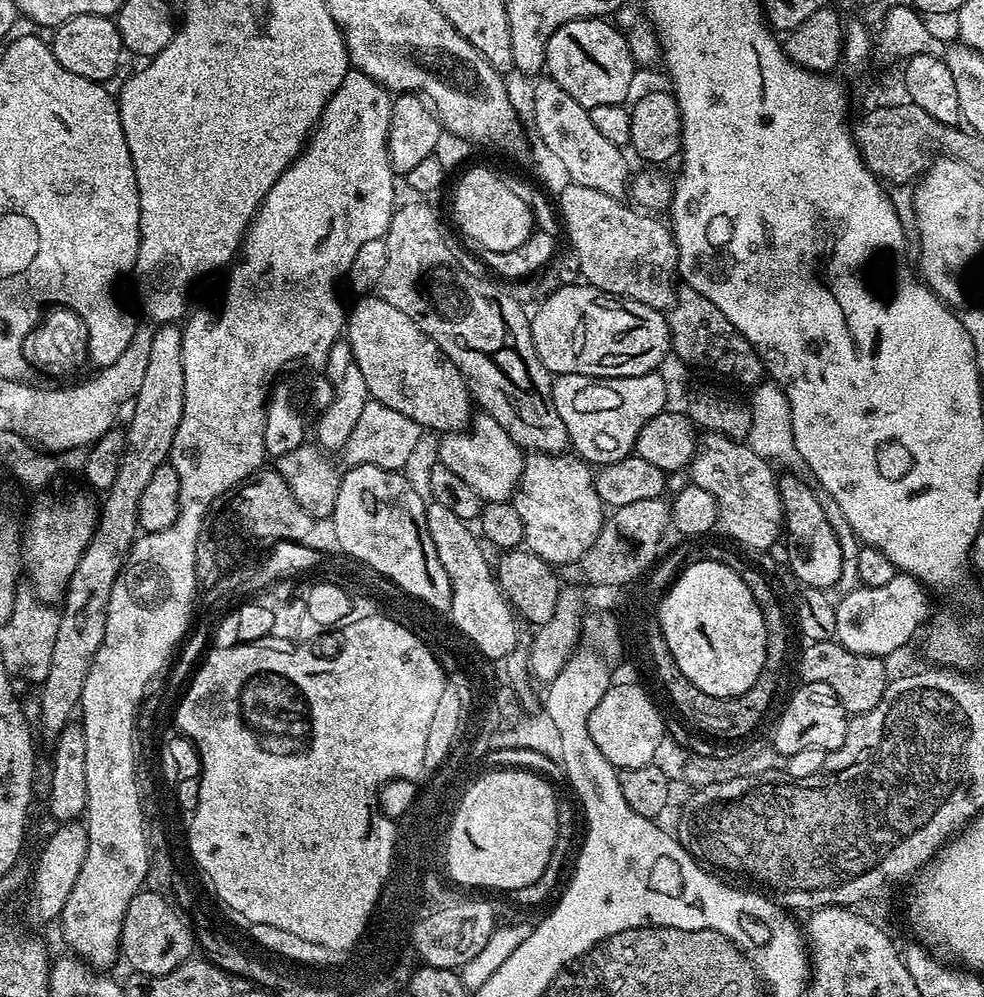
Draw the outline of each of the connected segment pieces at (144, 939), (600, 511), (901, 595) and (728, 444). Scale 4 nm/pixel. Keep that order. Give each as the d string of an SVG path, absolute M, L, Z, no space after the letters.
M141 890L128 903L122 918L120 956L132 967L133 973L141 972L147 976L170 974L170 970L182 966L193 955L194 942L192 946L192 932L188 926L189 921L169 897L161 896L155 890Z
M529 451L524 457L520 480L516 483L514 503L518 510L518 518L522 518L524 544L527 551L553 566L563 566L586 555L595 544L600 527L606 519L606 505L598 498L593 469L587 460L582 460L579 456L569 454L567 451Z
M898 574L883 586L859 586L843 593L836 604L835 639L854 654L888 658L891 652L910 643L916 627L929 619L928 595L929 589L907 574Z
M705 431L699 437L696 453L692 456L690 465L691 483L702 486L709 494L714 494L714 502L720 511L719 527L732 540L745 544L748 548L768 548L776 539L781 539L785 531L784 507L780 497L780 486L777 473L772 473L773 465L767 460L758 458L754 450L748 448L747 443L739 439L732 439L720 432Z

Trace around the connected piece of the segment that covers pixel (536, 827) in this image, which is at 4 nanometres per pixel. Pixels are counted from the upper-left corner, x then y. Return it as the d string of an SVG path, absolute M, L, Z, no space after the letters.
M500 772L479 780L458 808L443 841L446 859L452 860L453 873L457 878L474 885L476 890L505 888L511 892L515 888L530 886L530 882L534 882L542 870L546 870L546 862L550 862L550 854L554 850L558 822L556 806L551 802L553 794L543 787L540 780L533 779L533 773Z

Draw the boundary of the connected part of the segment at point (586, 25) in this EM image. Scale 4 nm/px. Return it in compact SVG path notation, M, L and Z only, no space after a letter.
M604 18L571 20L558 26L546 42L544 68L547 75L583 108L624 104L638 71L624 33L615 23L608 22Z

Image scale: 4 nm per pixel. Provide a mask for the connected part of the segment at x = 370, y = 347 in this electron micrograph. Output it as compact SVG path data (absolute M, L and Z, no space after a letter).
M379 294L357 300L346 316L346 340L348 336L351 361L362 372L369 397L436 434L467 428L474 415L474 401L460 367L402 310L390 306Z

